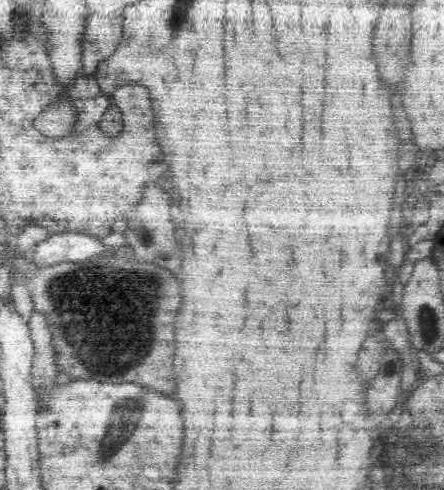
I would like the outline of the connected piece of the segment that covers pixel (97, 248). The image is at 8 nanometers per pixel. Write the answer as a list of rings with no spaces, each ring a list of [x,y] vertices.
[[[81,232],[55,234],[37,244],[35,252],[28,254],[37,266],[51,266],[59,262],[83,262],[105,252],[103,243]]]

